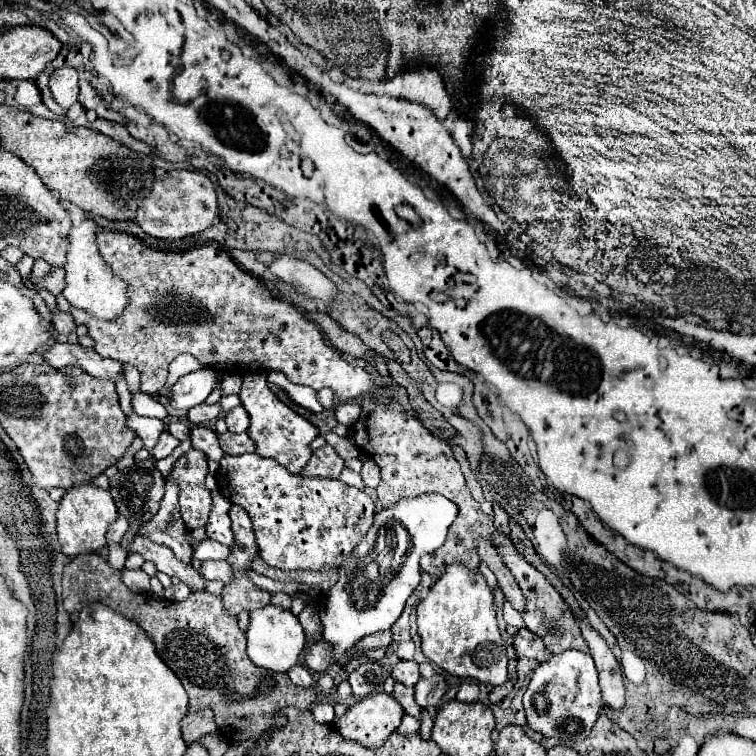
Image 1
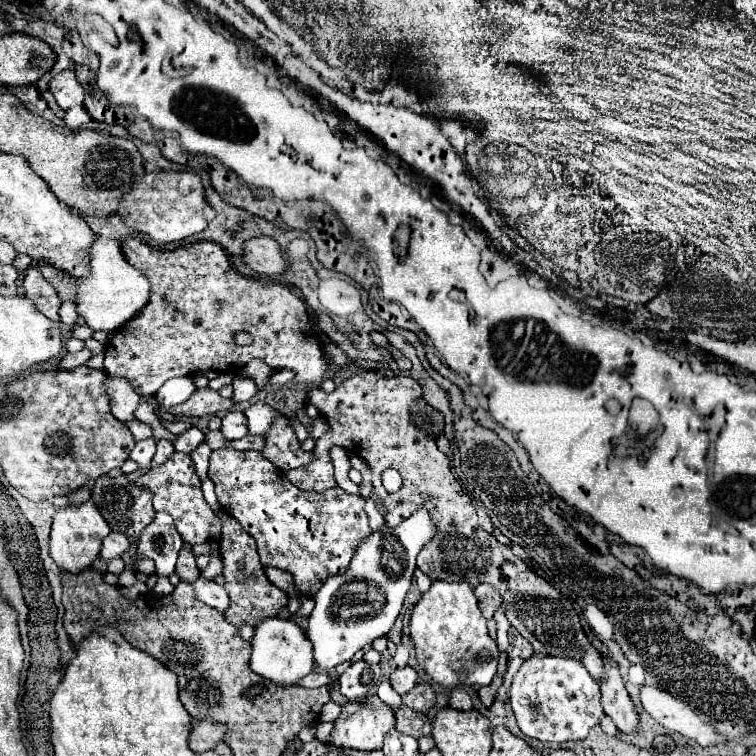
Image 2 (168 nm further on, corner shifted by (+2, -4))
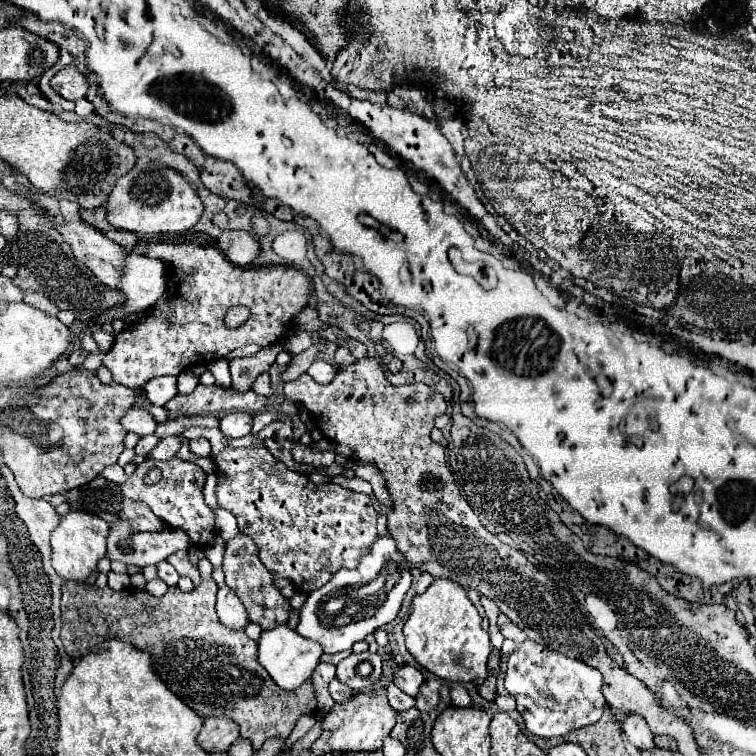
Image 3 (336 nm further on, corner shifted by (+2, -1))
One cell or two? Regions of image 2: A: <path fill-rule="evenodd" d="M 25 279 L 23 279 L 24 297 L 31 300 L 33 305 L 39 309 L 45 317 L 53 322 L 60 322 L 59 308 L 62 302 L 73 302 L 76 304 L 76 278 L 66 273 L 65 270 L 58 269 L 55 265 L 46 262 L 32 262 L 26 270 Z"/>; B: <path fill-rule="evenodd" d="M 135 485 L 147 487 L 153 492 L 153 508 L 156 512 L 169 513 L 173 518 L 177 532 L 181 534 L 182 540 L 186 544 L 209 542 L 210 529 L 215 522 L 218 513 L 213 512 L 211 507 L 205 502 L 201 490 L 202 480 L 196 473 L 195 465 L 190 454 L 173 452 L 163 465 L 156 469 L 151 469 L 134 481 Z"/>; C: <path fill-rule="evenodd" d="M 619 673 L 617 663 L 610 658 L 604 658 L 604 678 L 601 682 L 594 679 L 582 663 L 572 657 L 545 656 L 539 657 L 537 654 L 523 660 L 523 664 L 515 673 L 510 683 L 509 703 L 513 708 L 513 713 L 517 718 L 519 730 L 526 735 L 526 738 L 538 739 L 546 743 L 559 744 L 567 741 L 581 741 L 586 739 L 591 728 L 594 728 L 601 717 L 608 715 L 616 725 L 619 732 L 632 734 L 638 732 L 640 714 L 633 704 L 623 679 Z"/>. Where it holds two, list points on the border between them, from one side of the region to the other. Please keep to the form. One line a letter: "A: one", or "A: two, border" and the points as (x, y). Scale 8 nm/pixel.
A: two, border (31, 266), (50, 284), (61, 302)
B: one
C: two, border (599, 682), (600, 701), (605, 714)

